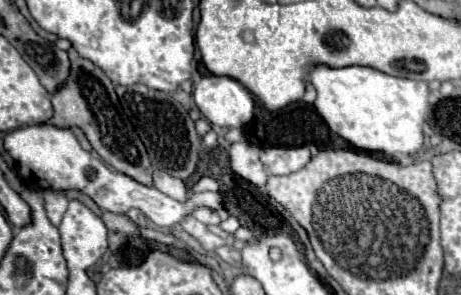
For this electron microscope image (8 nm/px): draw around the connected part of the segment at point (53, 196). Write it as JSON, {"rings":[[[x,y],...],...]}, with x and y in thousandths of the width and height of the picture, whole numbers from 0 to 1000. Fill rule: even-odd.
{"rings":[[[98,644],[98,651],[93,651],[93,678],[98,678],[98,719],[102,719],[102,739],[111,746],[115,766],[128,766],[137,725],[141,725],[141,712],[145,712],[150,671],[141,664],[141,651]]]}

